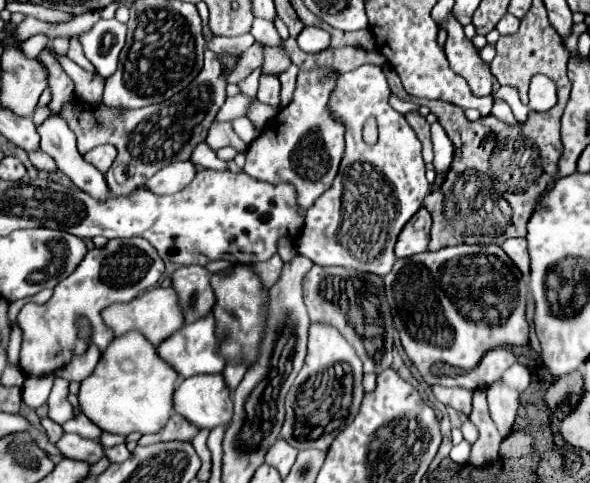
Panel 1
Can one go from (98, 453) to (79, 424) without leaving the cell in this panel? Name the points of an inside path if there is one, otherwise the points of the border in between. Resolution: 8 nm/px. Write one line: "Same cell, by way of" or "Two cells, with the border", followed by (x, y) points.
Two cells, with the border (65, 433), (73, 433), (75, 435), (80, 435), (81, 437), (85, 437), (85, 439), (99, 440)

